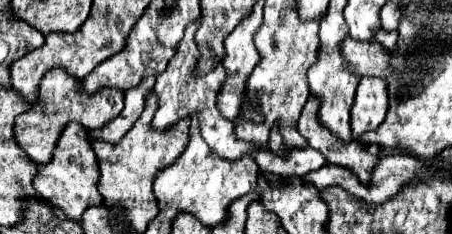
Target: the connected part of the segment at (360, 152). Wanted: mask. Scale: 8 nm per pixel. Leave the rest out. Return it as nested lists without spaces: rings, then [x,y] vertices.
[[[308,99],[300,119],[298,131],[308,141],[310,147],[324,153],[328,163],[336,163],[354,171],[364,185],[370,183],[372,167],[378,163],[378,147],[362,147],[360,139],[350,139],[350,143],[342,143],[338,135],[326,131],[318,119],[314,119],[314,111],[318,111],[318,99]]]

